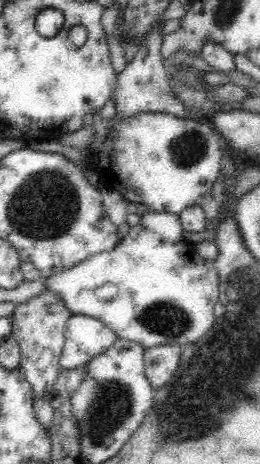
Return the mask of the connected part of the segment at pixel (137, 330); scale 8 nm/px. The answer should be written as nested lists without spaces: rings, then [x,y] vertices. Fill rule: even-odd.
[[[145,213],[143,216],[140,216],[138,224],[129,228],[128,234],[115,248],[103,253],[98,253],[97,255],[89,256],[85,261],[80,261],[77,265],[73,265],[73,268],[47,278],[45,281],[45,291],[56,293],[58,299],[72,315],[83,315],[97,319],[101,321],[105,327],[111,329],[111,331],[115,333],[116,338],[133,341],[134,343],[143,346],[145,350],[153,349],[153,347],[161,347],[161,345],[173,345],[185,348],[189,347],[189,345],[193,346],[195,343],[201,343],[203,337],[209,337],[209,329],[211,329],[211,325],[217,321],[214,318],[214,308],[218,303],[219,274],[217,274],[217,271],[215,270],[214,260],[207,261],[206,259],[203,259],[203,257],[199,257],[195,245],[191,244],[190,241],[187,241],[185,237],[183,237],[183,233],[185,233],[185,230],[181,227],[181,220],[177,215],[174,215],[174,213]],[[107,283],[115,285],[115,287],[117,287],[117,292],[111,299],[105,299],[105,301],[103,301],[103,299],[99,299],[99,297],[95,295],[95,291],[101,289],[101,287],[105,287]]]

